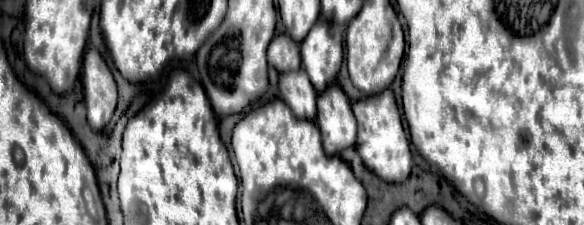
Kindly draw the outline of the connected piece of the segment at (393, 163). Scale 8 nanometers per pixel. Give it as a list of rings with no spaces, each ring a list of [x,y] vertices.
[[[392,90],[384,92],[384,96],[376,96],[376,100],[358,100],[352,104],[352,110],[358,120],[356,152],[364,166],[384,182],[404,182],[412,170],[412,150]]]

